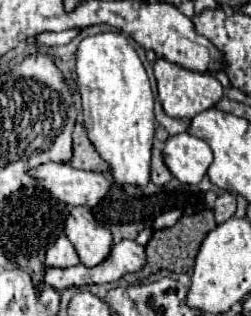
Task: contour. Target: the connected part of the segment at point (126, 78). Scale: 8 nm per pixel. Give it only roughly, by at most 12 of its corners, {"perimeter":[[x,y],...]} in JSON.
{"perimeter":[[123,33],[85,37],[77,85],[117,183],[145,187],[153,93]]}

